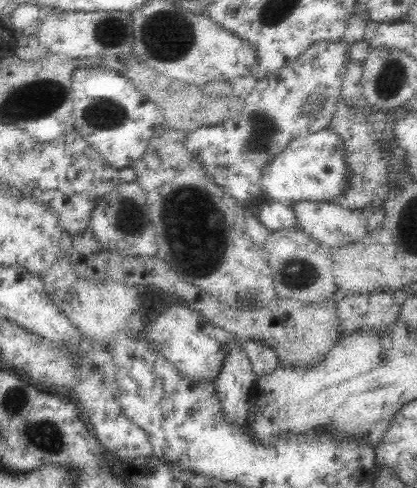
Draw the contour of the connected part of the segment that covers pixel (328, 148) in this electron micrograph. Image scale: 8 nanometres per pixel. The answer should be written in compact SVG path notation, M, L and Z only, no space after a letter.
M328 129L303 135L289 142L263 167L261 188L265 197L292 204L299 201L333 201L346 189L344 150L339 135Z

